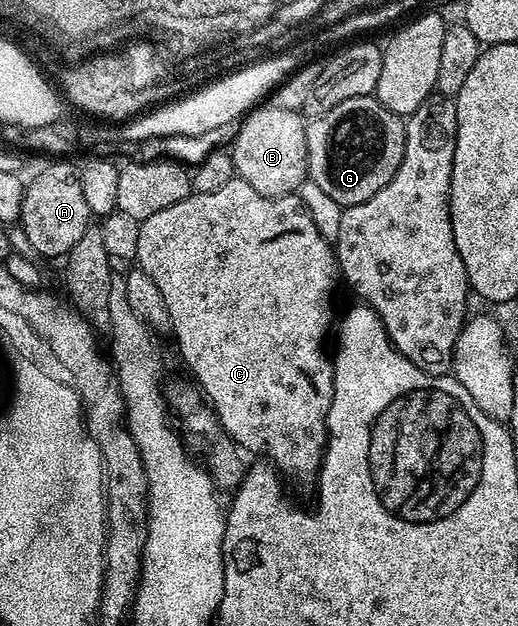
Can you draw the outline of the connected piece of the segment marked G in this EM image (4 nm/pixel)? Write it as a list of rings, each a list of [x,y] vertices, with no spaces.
[[[376,96],[343,100],[343,104],[335,104],[331,112],[316,115],[306,125],[307,156],[309,157],[309,178],[333,201],[334,206],[342,208],[363,204],[363,200],[371,200],[379,188],[387,188],[387,184],[399,172],[399,164],[403,164],[405,155],[405,123],[402,115],[388,110]]]

